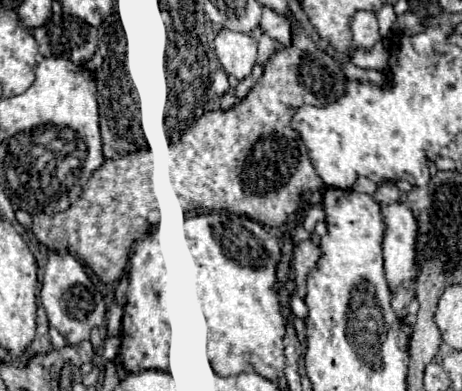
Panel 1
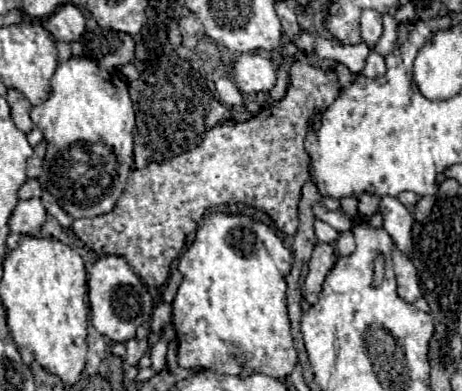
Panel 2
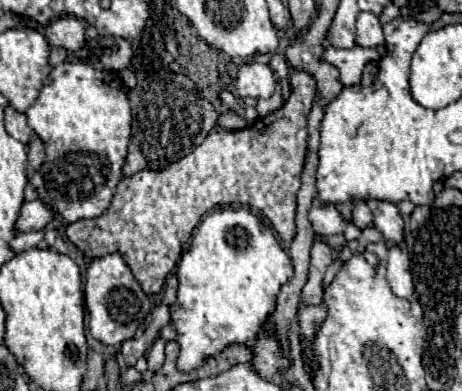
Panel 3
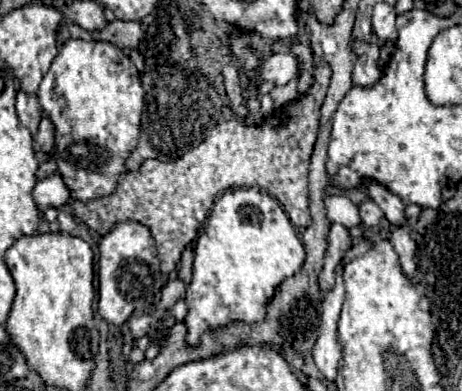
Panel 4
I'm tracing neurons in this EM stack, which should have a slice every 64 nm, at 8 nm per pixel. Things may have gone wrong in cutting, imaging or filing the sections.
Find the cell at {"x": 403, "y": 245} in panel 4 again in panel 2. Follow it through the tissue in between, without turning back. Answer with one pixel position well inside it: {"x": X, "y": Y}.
{"x": 408, "y": 288}

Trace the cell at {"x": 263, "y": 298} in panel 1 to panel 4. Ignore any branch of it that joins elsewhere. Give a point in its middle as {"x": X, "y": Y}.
{"x": 249, "y": 241}

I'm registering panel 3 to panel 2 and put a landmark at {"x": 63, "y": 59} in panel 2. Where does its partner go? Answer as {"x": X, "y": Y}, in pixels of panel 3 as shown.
{"x": 59, "y": 64}

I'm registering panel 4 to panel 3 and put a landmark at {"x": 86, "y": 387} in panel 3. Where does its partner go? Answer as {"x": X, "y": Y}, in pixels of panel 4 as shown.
{"x": 88, "y": 370}

